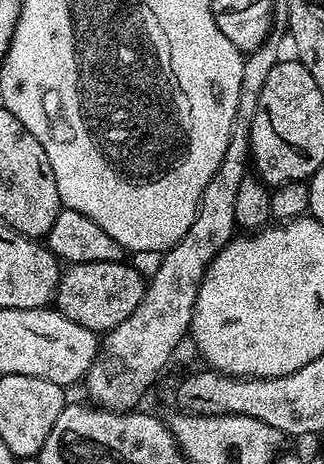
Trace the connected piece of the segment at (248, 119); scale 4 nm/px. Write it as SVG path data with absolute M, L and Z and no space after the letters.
M275 36L268 37L244 57L241 92L237 96L237 112L229 132L229 148L225 148L225 156L217 172L213 172L213 180L209 180L205 192L201 192L189 232L185 232L185 236L181 236L181 240L177 240L177 244L158 259L159 267L146 283L141 304L137 304L128 318L117 324L117 328L102 335L99 354L85 379L87 394L91 397L88 399L94 405L120 412L134 411L138 407L135 405L146 396L147 389L158 380L159 373L170 364L171 353L178 348L179 341L188 337L197 292L203 285L209 264L220 248L237 234L233 207L237 201L237 188L241 188L241 180L249 174L253 116L257 112L261 88L265 88L265 79L280 60L279 42Z

